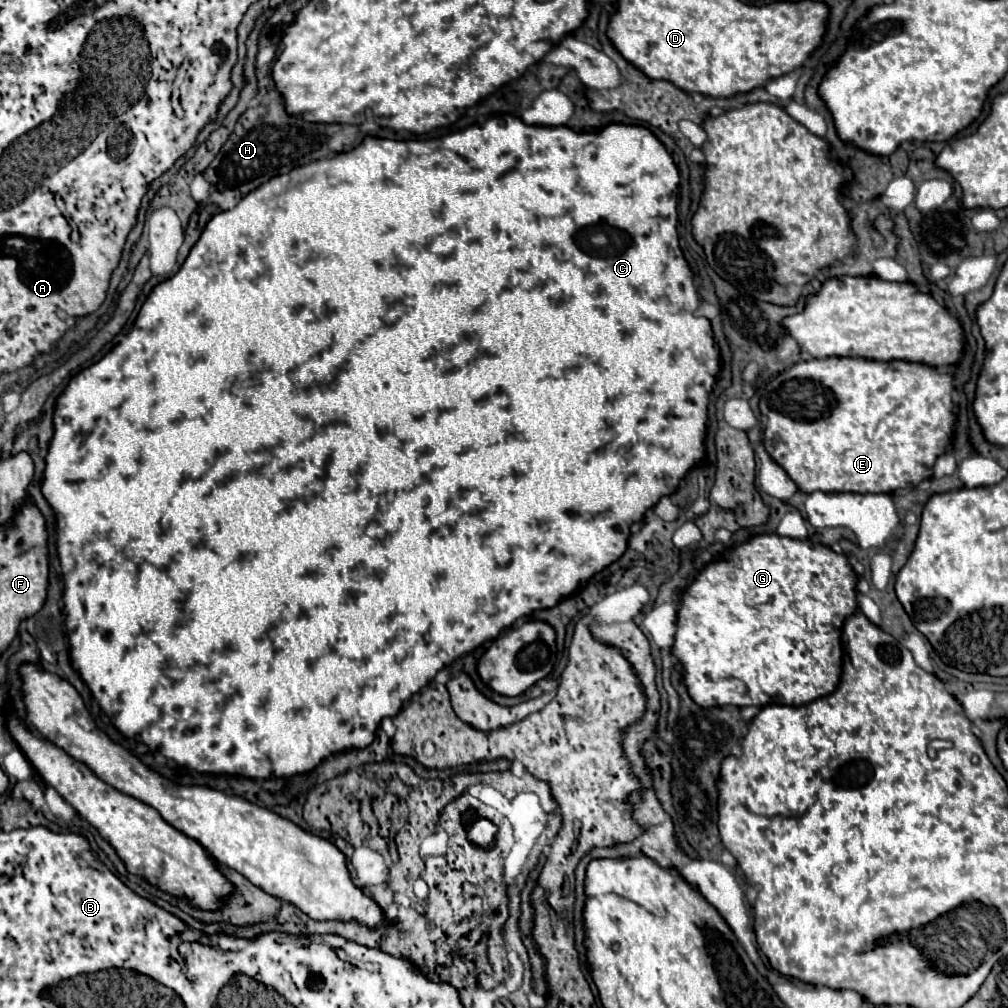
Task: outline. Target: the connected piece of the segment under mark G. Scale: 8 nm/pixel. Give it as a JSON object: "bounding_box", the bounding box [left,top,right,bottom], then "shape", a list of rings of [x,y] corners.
{"bounding_box":[671,533,857,707],"shape":[[[777,533],[757,535],[749,543],[743,543],[737,549],[733,549],[725,559],[713,561],[707,567],[703,567],[697,579],[687,587],[687,591],[683,593],[683,605],[677,613],[677,635],[671,651],[685,669],[685,685],[689,689],[691,699],[701,707],[805,705],[819,697],[835,693],[843,671],[843,643],[839,631],[843,629],[845,619],[851,617],[853,613],[857,613],[857,575],[845,553],[835,553],[831,547],[811,539],[791,539],[791,537],[781,537]]]}

